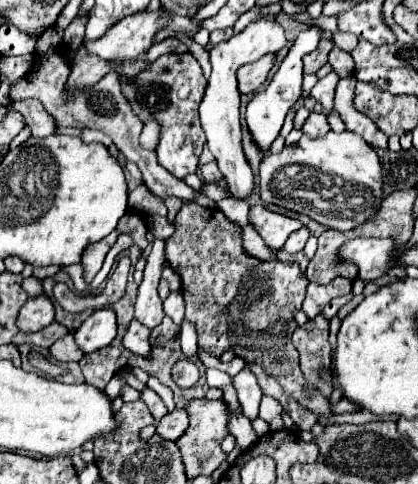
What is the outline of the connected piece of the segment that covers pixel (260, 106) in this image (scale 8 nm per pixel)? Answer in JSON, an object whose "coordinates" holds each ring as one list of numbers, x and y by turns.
{"coordinates":[[310,26,306,32,302,32,296,42,292,44,290,52,286,54,286,58,282,60,276,76,272,78,272,82,268,84,266,90,258,92,246,106,246,126,250,130,252,142,260,148,262,154,266,154,272,146,272,142,278,138,280,128,284,124,284,118,288,114,288,110,298,102,300,98,300,88,302,88,302,56,306,52,312,52,318,46,318,38,322,34,322,28,318,26]]}

